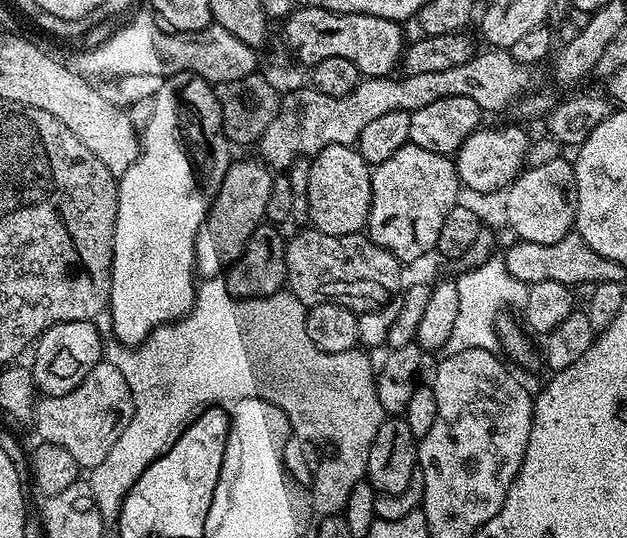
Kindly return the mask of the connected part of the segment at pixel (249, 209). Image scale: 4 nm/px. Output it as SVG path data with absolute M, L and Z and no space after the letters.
M259 158L229 162L228 172L220 186L216 200L208 210L202 229L196 238L196 270L201 276L216 277L236 262L250 241L250 233L266 219L266 200L270 198L273 172Z

